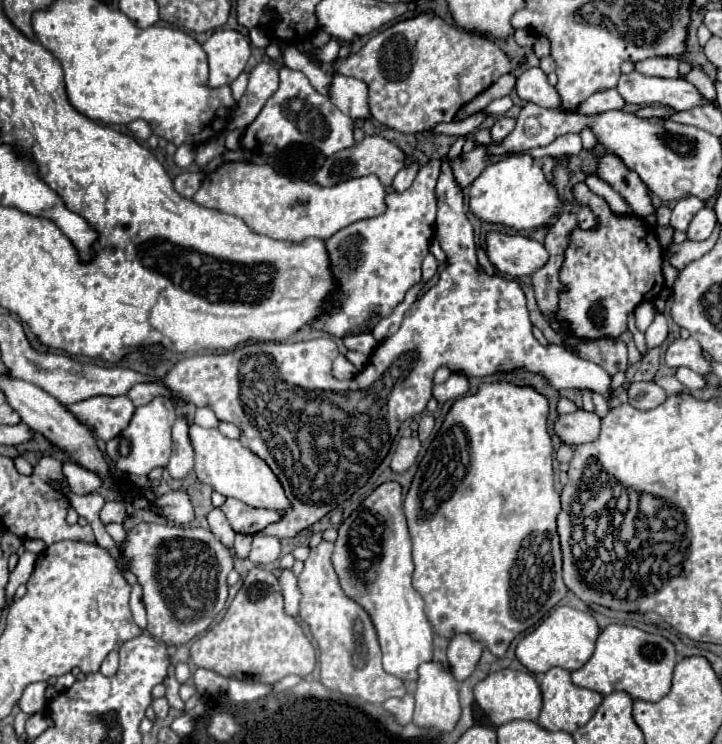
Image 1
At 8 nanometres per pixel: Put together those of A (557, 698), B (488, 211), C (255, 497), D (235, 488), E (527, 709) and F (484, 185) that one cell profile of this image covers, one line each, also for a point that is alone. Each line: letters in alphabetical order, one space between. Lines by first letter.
A
B F
C D
E

